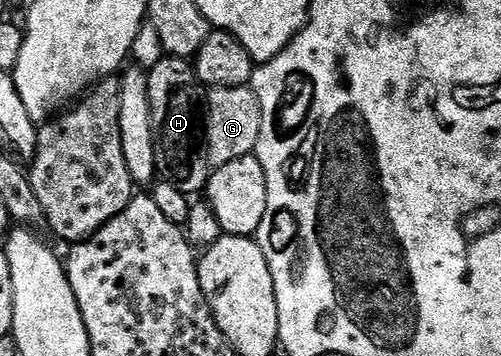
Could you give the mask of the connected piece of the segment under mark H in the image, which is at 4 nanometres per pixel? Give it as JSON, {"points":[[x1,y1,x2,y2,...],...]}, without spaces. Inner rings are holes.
{"points":[[165,56,148,71,156,165,167,181,189,196,196,196,207,187,214,169,208,159,208,111,201,86,193,63,186,58]]}

